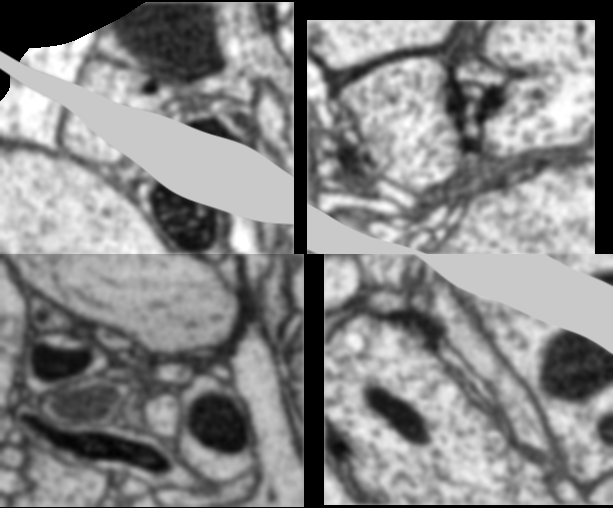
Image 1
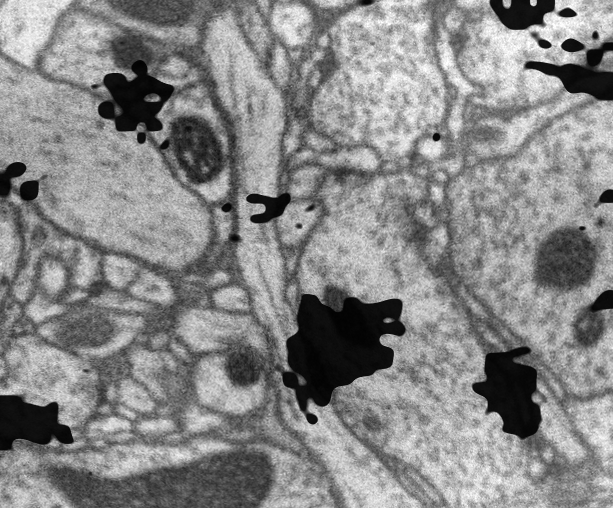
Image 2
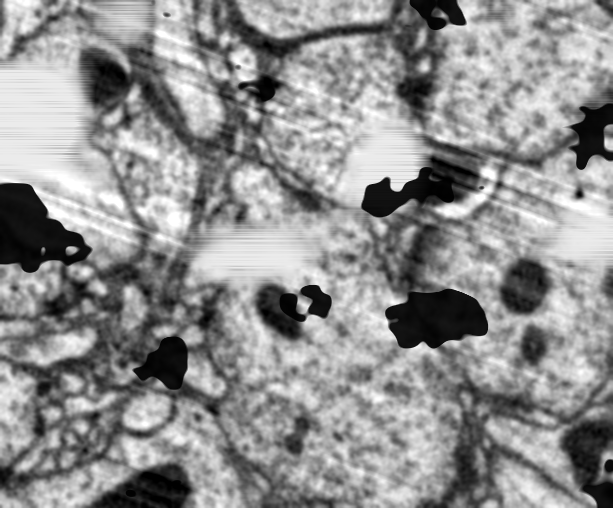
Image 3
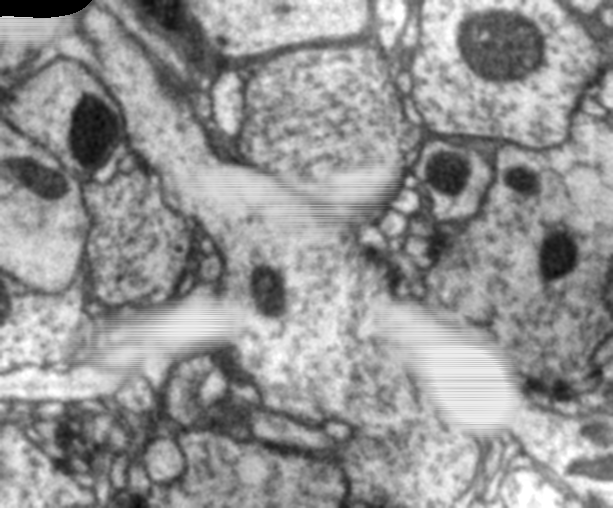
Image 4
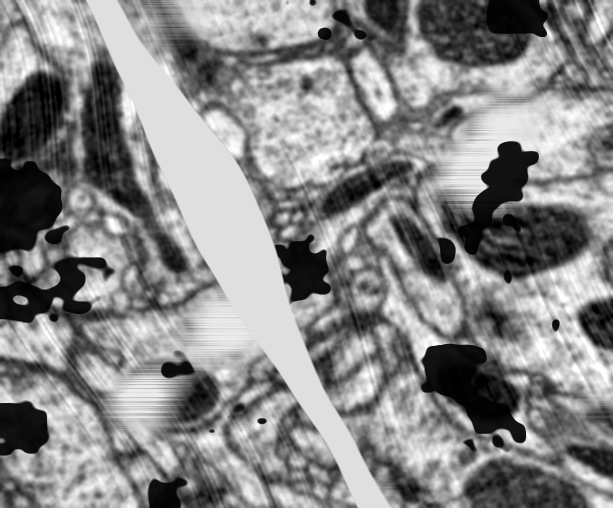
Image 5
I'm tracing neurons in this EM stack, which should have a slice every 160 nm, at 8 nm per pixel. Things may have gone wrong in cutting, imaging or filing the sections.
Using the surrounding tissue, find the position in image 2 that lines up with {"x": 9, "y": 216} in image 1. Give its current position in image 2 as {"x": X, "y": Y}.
{"x": 8, "y": 133}

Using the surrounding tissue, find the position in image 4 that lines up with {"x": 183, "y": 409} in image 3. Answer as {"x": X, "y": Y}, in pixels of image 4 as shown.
{"x": 194, "y": 442}

